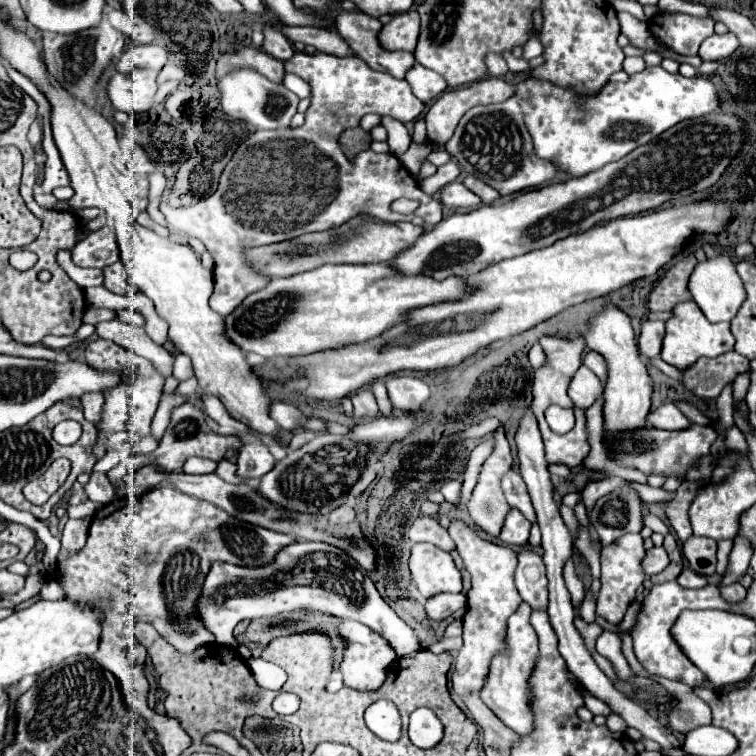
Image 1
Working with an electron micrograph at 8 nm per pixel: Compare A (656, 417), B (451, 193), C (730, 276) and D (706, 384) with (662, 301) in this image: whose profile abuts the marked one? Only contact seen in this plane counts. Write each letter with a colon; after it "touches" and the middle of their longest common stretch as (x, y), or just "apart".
A: apart
B: apart
C: touches (688, 280)
D: apart

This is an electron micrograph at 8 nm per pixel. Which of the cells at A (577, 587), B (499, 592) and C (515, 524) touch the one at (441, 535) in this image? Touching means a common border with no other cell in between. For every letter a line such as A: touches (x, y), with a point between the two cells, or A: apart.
A: apart
B: touches (452, 538)
C: apart

